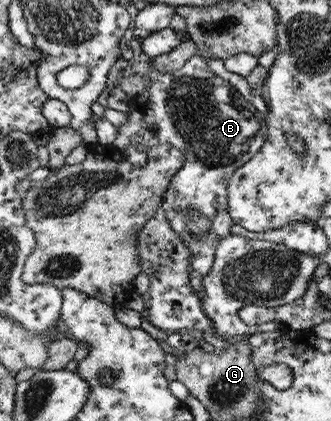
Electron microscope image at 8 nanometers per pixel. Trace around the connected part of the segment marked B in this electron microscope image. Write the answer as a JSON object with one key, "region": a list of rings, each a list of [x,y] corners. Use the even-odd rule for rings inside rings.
{"region":[[[199,53],[187,60],[184,66],[176,72],[158,72],[149,61],[133,63],[129,71],[134,75],[146,75],[151,78],[150,86],[135,98],[130,99],[130,112],[128,121],[118,127],[117,137],[113,141],[112,150],[124,156],[127,161],[138,167],[148,166],[149,151],[157,145],[164,143],[173,144],[177,149],[185,153],[185,163],[178,169],[169,182],[166,194],[163,196],[162,214],[170,227],[180,234],[188,245],[192,258],[190,258],[190,282],[191,288],[199,294],[204,291],[202,280],[213,269],[216,260],[217,245],[220,240],[230,236],[230,229],[233,228],[232,216],[229,214],[228,188],[234,171],[240,168],[245,162],[262,148],[267,137],[267,122],[265,114],[254,108],[227,80],[219,77],[207,63],[207,60]],[[190,211],[202,212],[202,217],[210,220],[210,228],[204,239],[192,237],[187,229],[190,221]]]}

